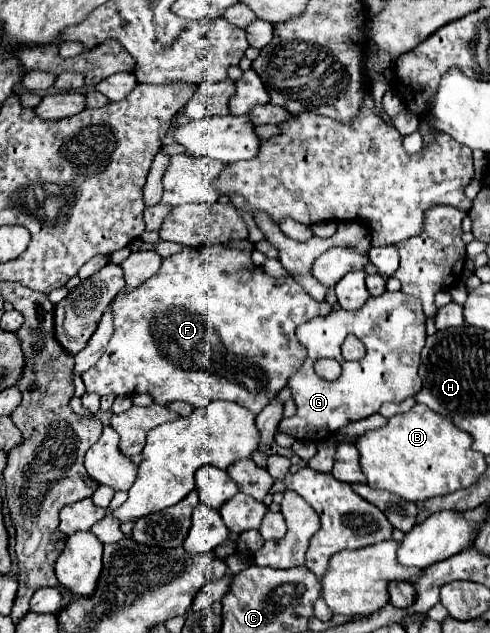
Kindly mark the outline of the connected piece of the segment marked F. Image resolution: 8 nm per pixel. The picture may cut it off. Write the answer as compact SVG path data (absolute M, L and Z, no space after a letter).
M222 245L184 247L178 255L166 257L150 281L110 303L114 333L100 361L82 373L82 381L88 393L98 395L148 393L160 405L184 401L192 407L222 399L258 415L306 359L294 333L296 327L330 311L330 303L314 301L292 277L268 277L263 266L250 261L248 251L224 249Z

